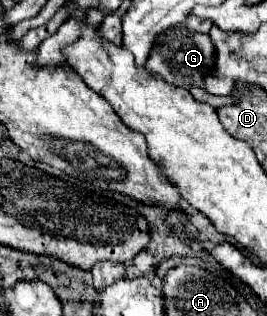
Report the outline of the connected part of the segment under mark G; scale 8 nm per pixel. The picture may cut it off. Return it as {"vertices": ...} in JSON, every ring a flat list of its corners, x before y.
{"vertices":[[175,25,163,33,157,35,155,45,147,57,145,69,157,73,163,81,169,81,175,87,191,89,191,87,203,87,207,75,211,77,215,69,215,47,209,37,209,33,197,33,191,31,185,25]]}

